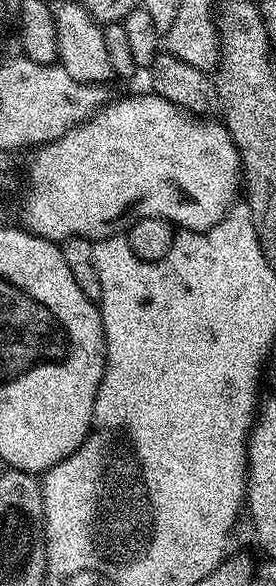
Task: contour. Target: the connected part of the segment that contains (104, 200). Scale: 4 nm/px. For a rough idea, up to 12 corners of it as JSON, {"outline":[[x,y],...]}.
{"outline":[[116,97],[34,151],[22,229],[62,244],[236,205],[226,125]]}

